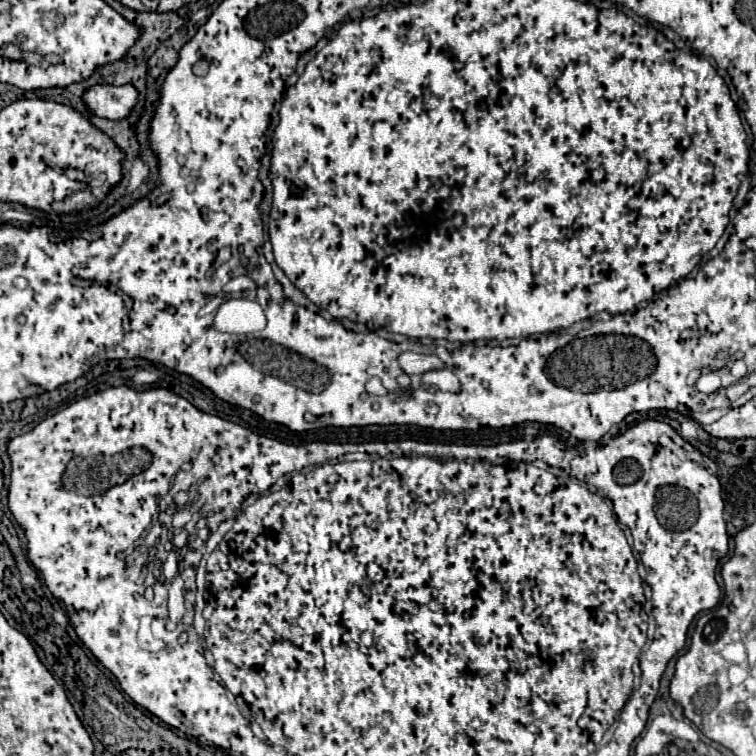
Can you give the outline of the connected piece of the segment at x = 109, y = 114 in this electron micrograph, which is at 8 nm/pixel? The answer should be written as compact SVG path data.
M97 84L85 90L81 100L91 114L109 120L121 120L131 112L133 104L137 102L137 90L131 84L127 86Z

